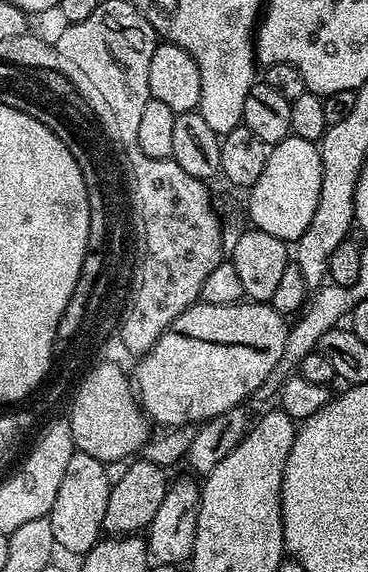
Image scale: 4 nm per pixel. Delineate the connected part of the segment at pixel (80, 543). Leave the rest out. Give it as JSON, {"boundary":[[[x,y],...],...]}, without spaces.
{"boundary":[[[78,450],[73,454],[73,458],[69,458],[69,466],[65,470],[65,478],[61,478],[61,487],[57,490],[57,502],[53,502],[49,517],[53,526],[53,538],[62,551],[64,548],[67,552],[85,554],[101,539],[103,523],[105,522],[105,506],[109,506],[109,494],[112,486],[107,481],[103,466],[97,458],[89,458],[89,454]]]}

